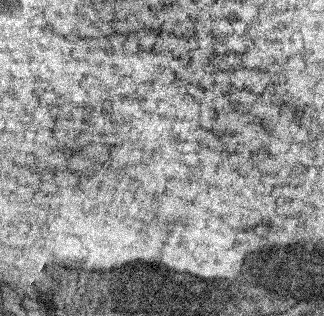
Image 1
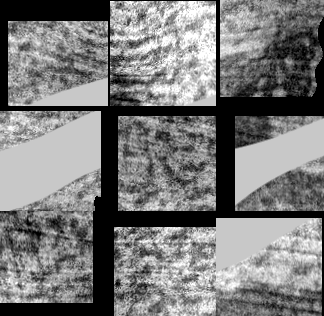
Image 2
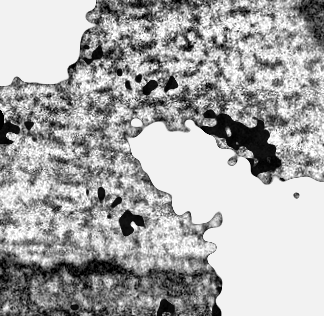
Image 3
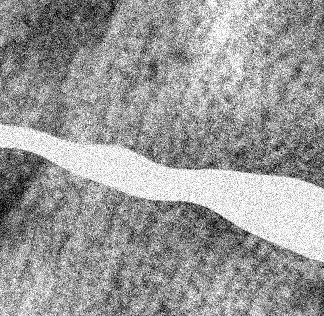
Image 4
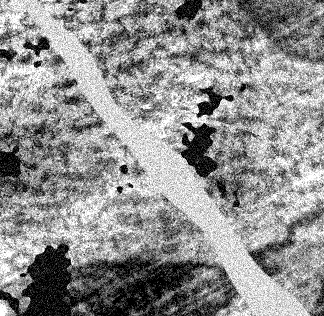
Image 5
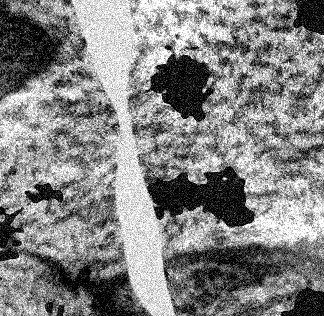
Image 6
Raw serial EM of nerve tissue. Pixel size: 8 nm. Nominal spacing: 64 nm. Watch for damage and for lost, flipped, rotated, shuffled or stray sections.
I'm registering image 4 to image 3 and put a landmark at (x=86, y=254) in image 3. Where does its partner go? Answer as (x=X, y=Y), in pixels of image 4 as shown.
(x=38, y=170)

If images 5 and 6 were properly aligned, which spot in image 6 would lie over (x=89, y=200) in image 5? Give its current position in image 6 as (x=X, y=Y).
(x=253, y=190)

